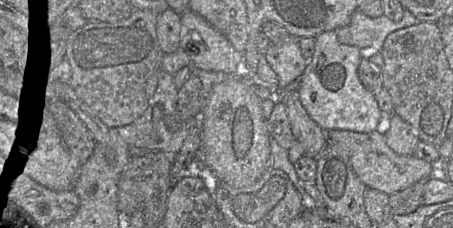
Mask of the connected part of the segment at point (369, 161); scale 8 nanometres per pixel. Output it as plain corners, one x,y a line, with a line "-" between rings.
384,126
382,129
369,133
349,130
330,130
325,132
328,144
341,145
347,152
355,173
367,188
376,189
391,195
434,175
433,163
419,159
414,155
395,153
386,143

